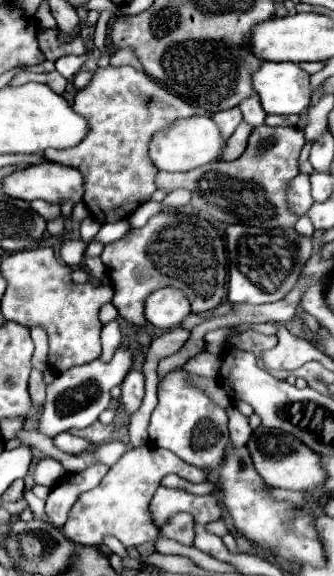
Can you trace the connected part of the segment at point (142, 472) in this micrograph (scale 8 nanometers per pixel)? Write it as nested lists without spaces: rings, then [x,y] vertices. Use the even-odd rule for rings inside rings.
[[[130,448],[102,478],[100,486],[84,492],[72,506],[68,522],[64,524],[64,536],[80,546],[100,546],[104,536],[116,536],[124,546],[142,546],[148,540],[156,540],[160,530],[154,526],[150,516],[150,500],[166,474],[178,474],[190,482],[206,482],[208,472],[198,470],[182,462],[176,454],[164,448]]]

